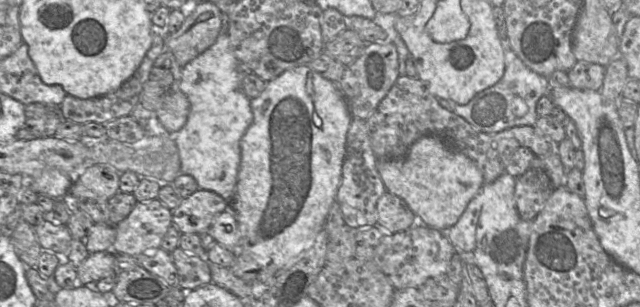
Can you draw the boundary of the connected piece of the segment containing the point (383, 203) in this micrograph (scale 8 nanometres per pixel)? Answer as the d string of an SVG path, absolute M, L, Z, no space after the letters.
M388 191L378 200L377 215L377 226L386 233L405 231L418 222L406 202Z

